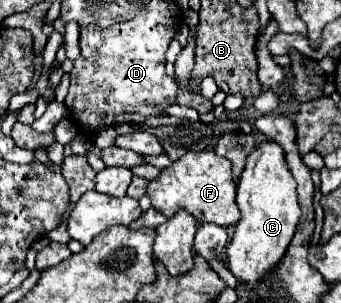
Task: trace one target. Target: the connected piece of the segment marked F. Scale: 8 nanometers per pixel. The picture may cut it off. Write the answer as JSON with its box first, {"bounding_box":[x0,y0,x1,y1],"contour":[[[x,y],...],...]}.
{"bounding_box":[147,151,241,227],"contour":[[[213,151],[209,153],[187,153],[183,159],[175,161],[171,167],[163,169],[159,179],[151,181],[147,195],[155,209],[159,209],[167,219],[177,211],[189,211],[199,223],[217,223],[223,227],[237,225],[241,213],[235,205],[235,179],[231,173],[231,163]]]}

